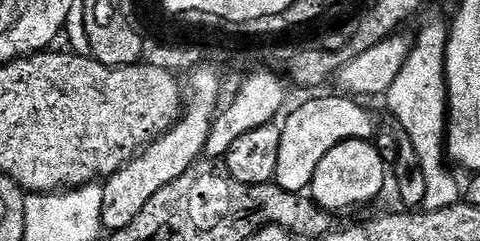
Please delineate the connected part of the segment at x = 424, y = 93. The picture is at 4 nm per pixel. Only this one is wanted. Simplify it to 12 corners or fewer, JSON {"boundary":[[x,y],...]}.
{"boundary":[[427,23],[384,95],[429,181],[460,203],[445,168],[448,25]]}

